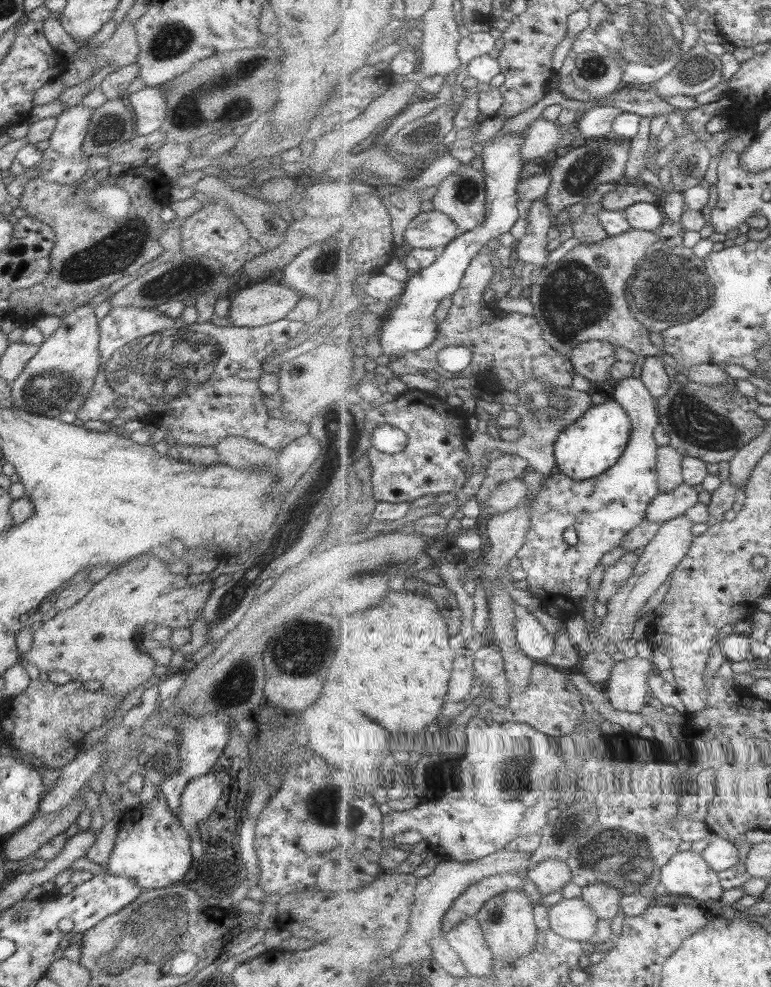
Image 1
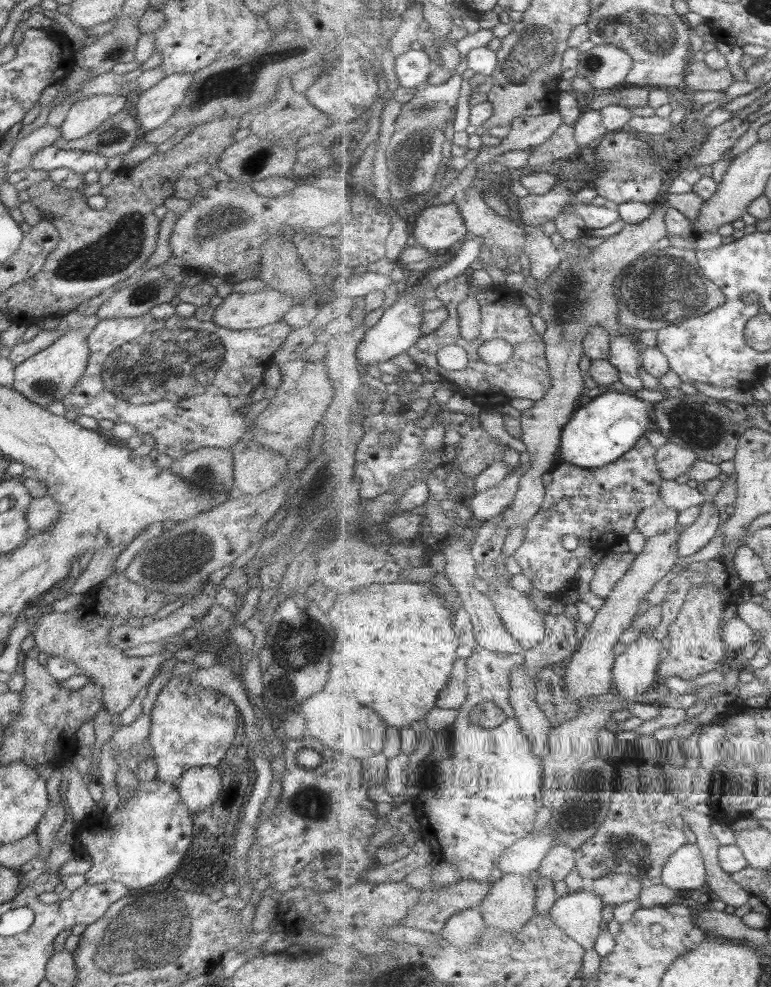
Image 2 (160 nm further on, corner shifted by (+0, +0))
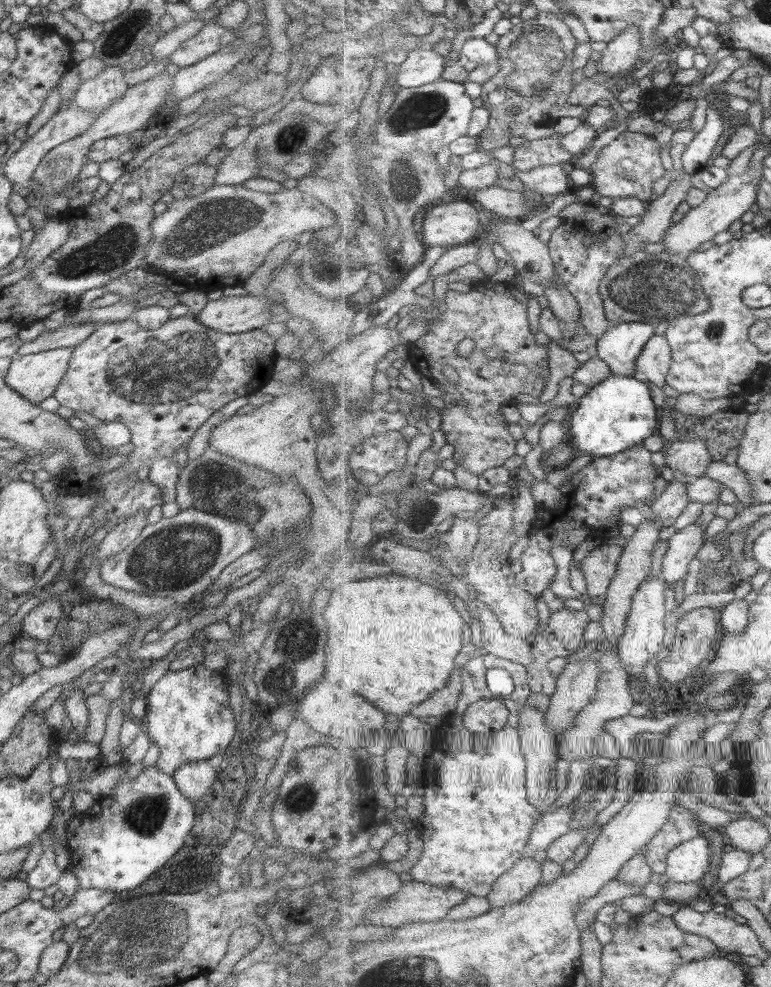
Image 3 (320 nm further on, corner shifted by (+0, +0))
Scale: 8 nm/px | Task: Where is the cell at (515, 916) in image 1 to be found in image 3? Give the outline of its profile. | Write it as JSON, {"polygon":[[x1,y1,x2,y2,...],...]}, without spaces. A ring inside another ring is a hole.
{"polygon":[[526,855,521,860,518,860,515,866,503,874,494,884,491,894,488,896,491,899,492,908,503,908,526,899,539,885,543,884,543,867,544,863,537,862,532,856]]}

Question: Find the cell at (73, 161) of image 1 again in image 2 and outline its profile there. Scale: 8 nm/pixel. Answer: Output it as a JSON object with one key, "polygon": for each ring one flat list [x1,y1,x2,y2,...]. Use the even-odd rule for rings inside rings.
{"polygon":[[97,94,72,103,60,124,60,138,71,140,95,130,107,117,117,114,131,102,124,94]]}

